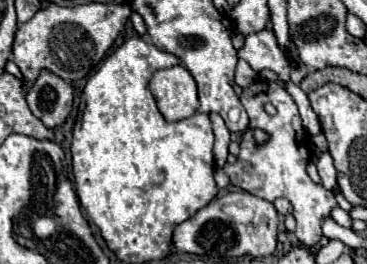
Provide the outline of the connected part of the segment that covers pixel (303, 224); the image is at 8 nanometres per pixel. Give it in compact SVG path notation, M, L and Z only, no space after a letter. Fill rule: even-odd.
M256 81L254 85L246 87L240 97L248 117L250 117L250 129L244 133L240 153L236 163L224 165L224 173L230 177L230 183L256 195L266 201L274 201L278 197L284 197L294 207L296 217L296 237L304 247L312 247L320 241L320 221L322 215L330 215L332 207L336 205L334 195L324 189L322 185L312 183L312 179L306 173L306 163L310 159L308 149L308 133L302 127L302 119L298 113L298 107L290 93L282 87L278 87L272 81ZM272 103L276 107L276 115L268 115L264 111L264 105ZM254 129L262 129L268 133L268 139L264 145L256 145Z

